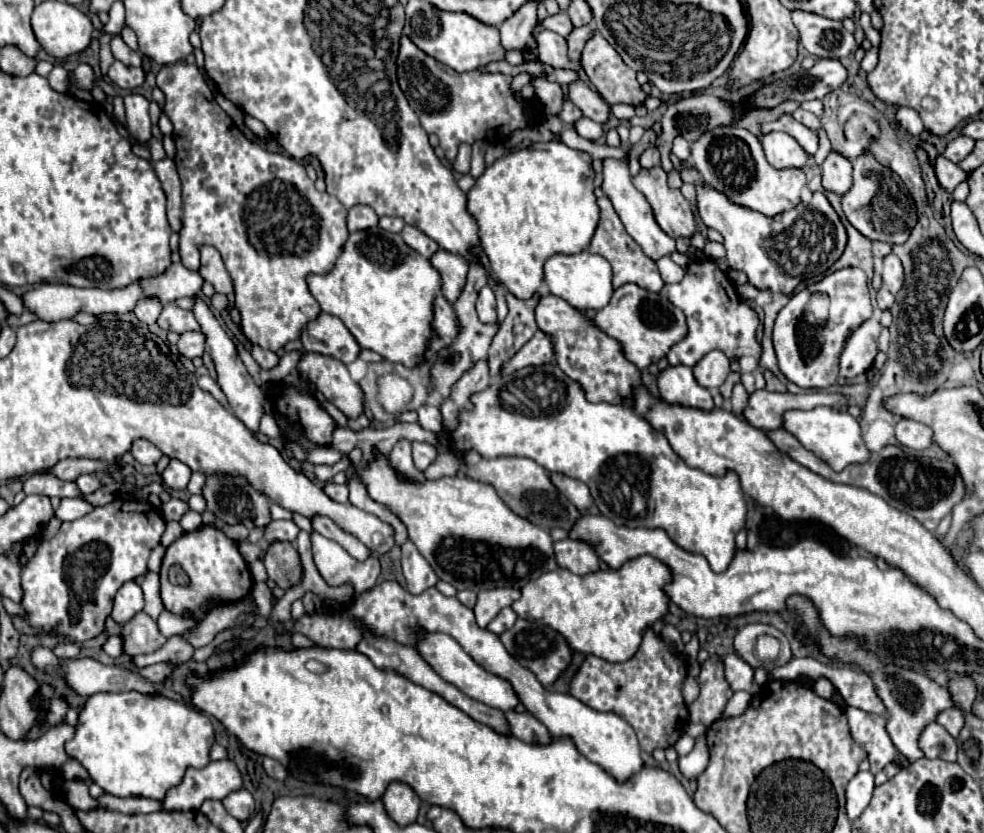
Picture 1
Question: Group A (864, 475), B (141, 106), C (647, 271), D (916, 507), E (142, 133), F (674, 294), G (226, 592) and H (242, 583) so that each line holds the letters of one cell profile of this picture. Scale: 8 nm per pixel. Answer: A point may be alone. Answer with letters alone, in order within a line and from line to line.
A D
B E
C
F
G H

